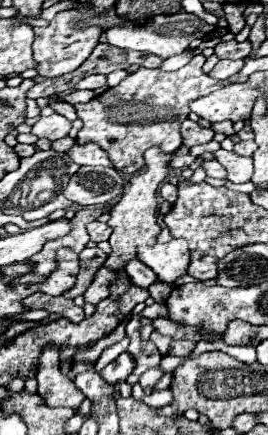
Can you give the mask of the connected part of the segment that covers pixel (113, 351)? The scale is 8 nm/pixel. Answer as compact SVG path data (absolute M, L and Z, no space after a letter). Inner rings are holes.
M125 337L120 342L106 348L98 360L96 361L94 365L94 369L96 369L96 372L100 373L101 370L108 365L108 363L111 363L120 355L120 353L123 353L124 351L127 351L128 345L129 345L129 339Z

